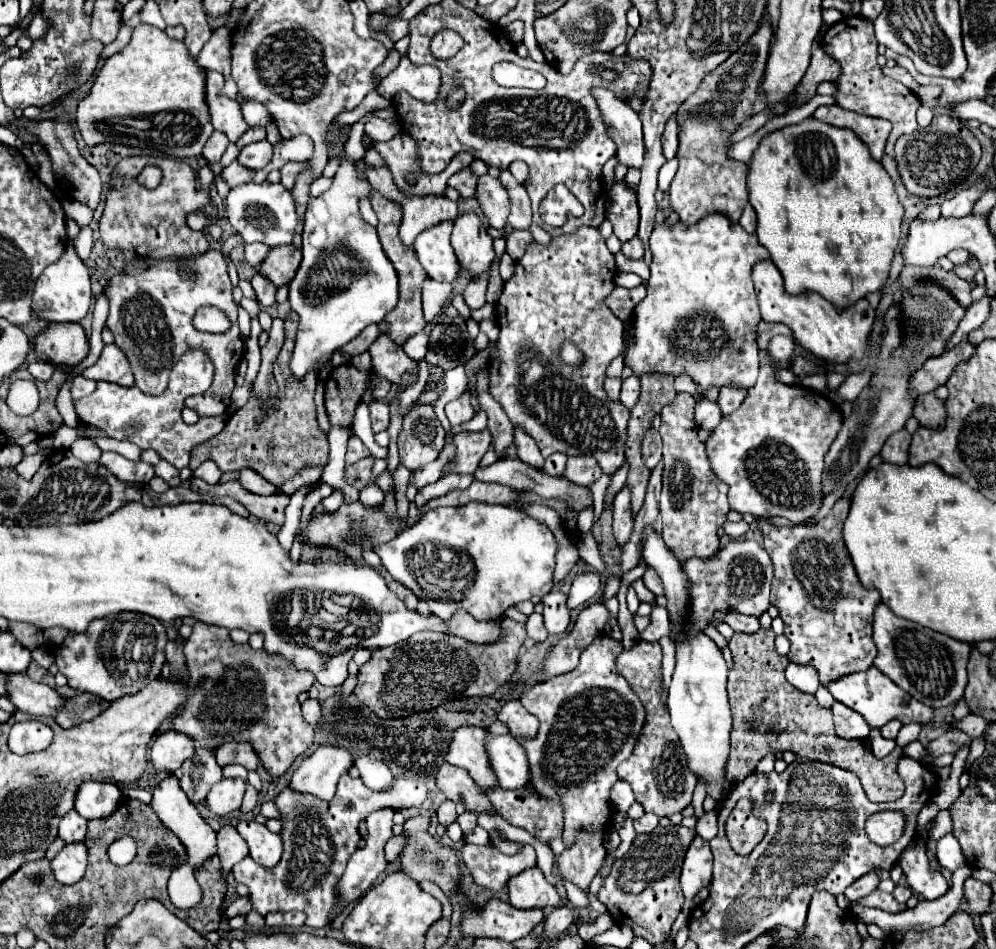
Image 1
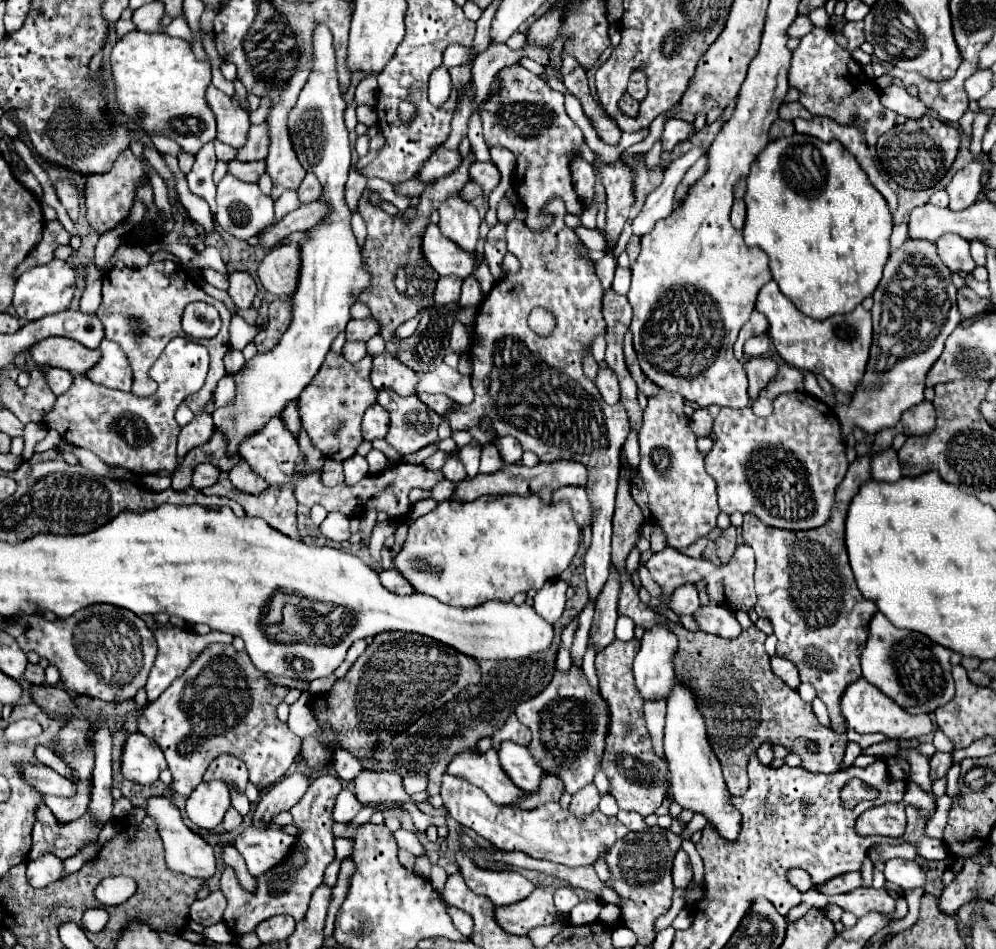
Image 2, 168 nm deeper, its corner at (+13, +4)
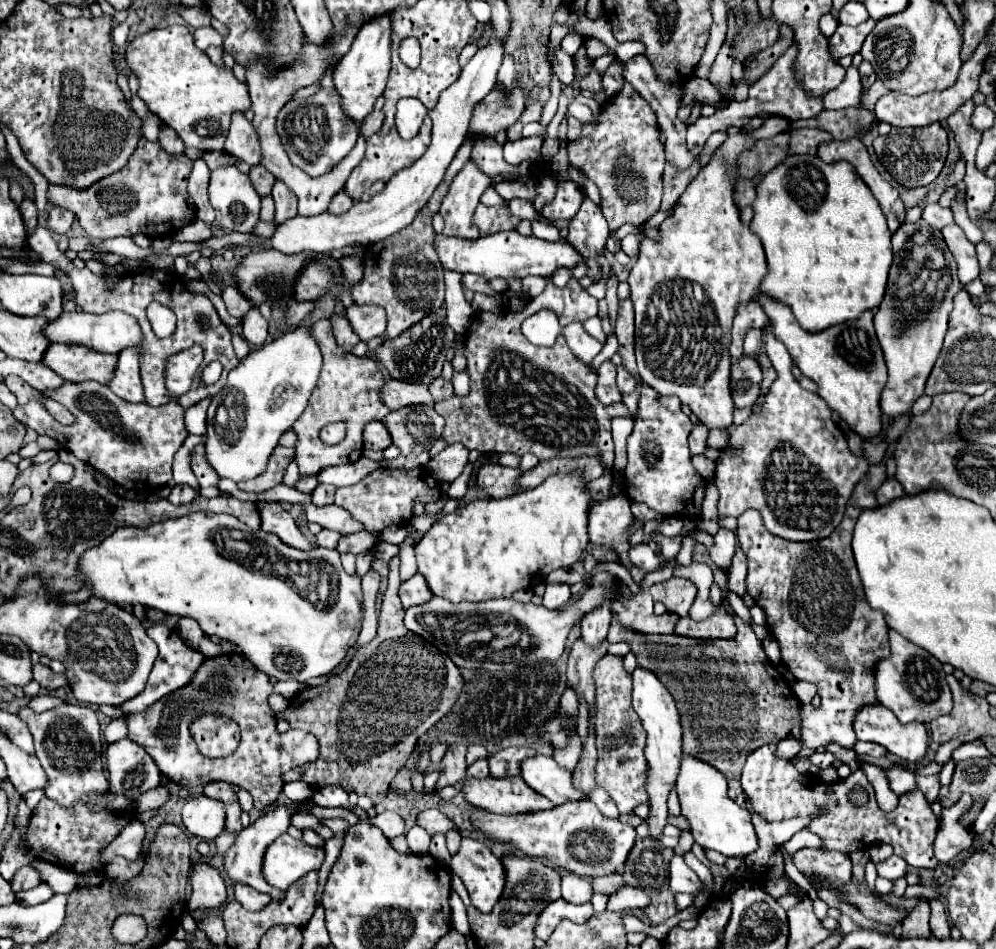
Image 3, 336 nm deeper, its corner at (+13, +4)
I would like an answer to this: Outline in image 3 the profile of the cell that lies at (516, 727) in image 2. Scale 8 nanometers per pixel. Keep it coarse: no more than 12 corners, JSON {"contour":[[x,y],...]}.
{"contour":[[503,748],[487,758],[491,776],[519,776],[533,748]]}

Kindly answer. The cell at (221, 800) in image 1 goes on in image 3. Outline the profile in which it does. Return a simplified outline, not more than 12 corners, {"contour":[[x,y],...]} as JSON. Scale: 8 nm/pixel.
{"contour":[[191,796],[181,814],[185,828],[203,840],[225,828],[225,804]]}

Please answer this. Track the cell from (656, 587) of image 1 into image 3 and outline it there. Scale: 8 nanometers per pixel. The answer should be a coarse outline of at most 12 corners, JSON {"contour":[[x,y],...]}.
{"contour":[[673,576],[651,586],[655,602],[669,612],[687,616],[697,588]]}

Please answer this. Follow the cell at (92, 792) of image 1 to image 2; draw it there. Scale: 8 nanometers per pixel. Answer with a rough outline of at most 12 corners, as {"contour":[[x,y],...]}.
{"contour":[[43,764],[19,772],[43,794],[73,794],[71,782]]}

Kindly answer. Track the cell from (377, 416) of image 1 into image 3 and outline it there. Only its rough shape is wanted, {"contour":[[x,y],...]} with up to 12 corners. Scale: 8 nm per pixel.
{"contour":[[381,420],[363,428],[363,446],[385,450],[391,436]]}

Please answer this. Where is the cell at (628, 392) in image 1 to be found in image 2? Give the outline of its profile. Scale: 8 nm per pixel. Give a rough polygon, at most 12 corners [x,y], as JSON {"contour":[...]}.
{"contour":[[601,368],[595,386],[607,404],[619,402],[613,370]]}

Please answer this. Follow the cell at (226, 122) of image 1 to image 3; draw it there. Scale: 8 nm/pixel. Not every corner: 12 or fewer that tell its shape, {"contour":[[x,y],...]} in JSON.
{"contour":[[233,112],[225,152],[251,166],[261,148],[251,122]]}

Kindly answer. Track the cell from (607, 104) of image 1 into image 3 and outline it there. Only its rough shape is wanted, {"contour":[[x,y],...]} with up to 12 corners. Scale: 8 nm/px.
{"contour":[[555,52],[555,72],[563,84],[573,82],[573,56]]}

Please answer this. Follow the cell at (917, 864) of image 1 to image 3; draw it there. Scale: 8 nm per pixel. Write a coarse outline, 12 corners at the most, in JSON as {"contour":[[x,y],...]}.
{"contour":[[899,856],[877,864],[877,874],[887,880],[905,878],[907,864]]}

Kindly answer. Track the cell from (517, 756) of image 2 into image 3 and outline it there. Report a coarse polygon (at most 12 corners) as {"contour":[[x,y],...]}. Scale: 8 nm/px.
{"contour":[[549,756],[521,762],[521,778],[553,804],[585,798]]}

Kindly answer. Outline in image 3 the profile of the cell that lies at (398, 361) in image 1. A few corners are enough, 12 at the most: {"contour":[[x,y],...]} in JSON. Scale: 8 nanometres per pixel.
{"contour":[[389,378],[381,400],[391,410],[433,402],[425,384]]}

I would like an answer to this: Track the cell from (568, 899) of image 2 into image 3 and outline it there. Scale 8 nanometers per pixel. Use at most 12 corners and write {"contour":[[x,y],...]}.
{"contour":[[575,874],[561,878],[563,900],[585,904],[591,884]]}

